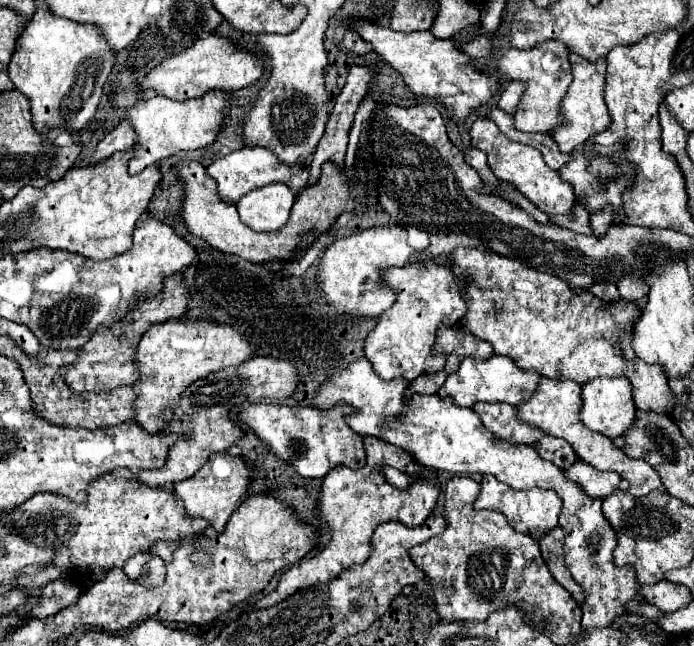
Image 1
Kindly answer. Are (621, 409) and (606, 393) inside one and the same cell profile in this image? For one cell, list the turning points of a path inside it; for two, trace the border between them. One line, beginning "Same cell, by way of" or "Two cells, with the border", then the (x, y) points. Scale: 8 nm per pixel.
Same cell, by way of (616, 400)

